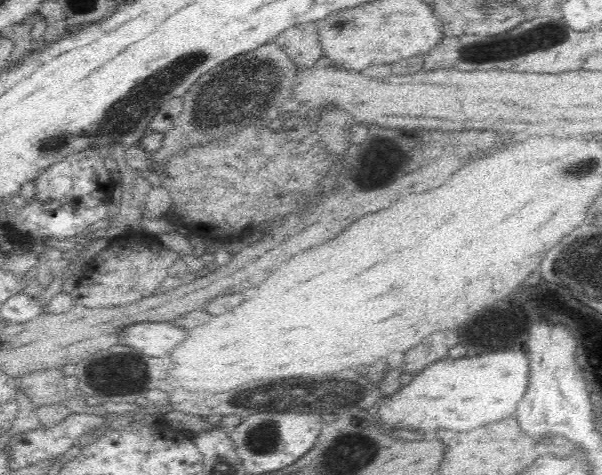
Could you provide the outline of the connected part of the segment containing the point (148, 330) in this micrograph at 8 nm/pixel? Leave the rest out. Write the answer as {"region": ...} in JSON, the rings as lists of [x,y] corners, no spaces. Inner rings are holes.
{"region":[[[143,322],[125,327],[120,337],[125,345],[133,345],[133,349],[161,357],[175,349],[177,343],[185,339],[185,333],[185,329],[171,327],[165,322]]]}

